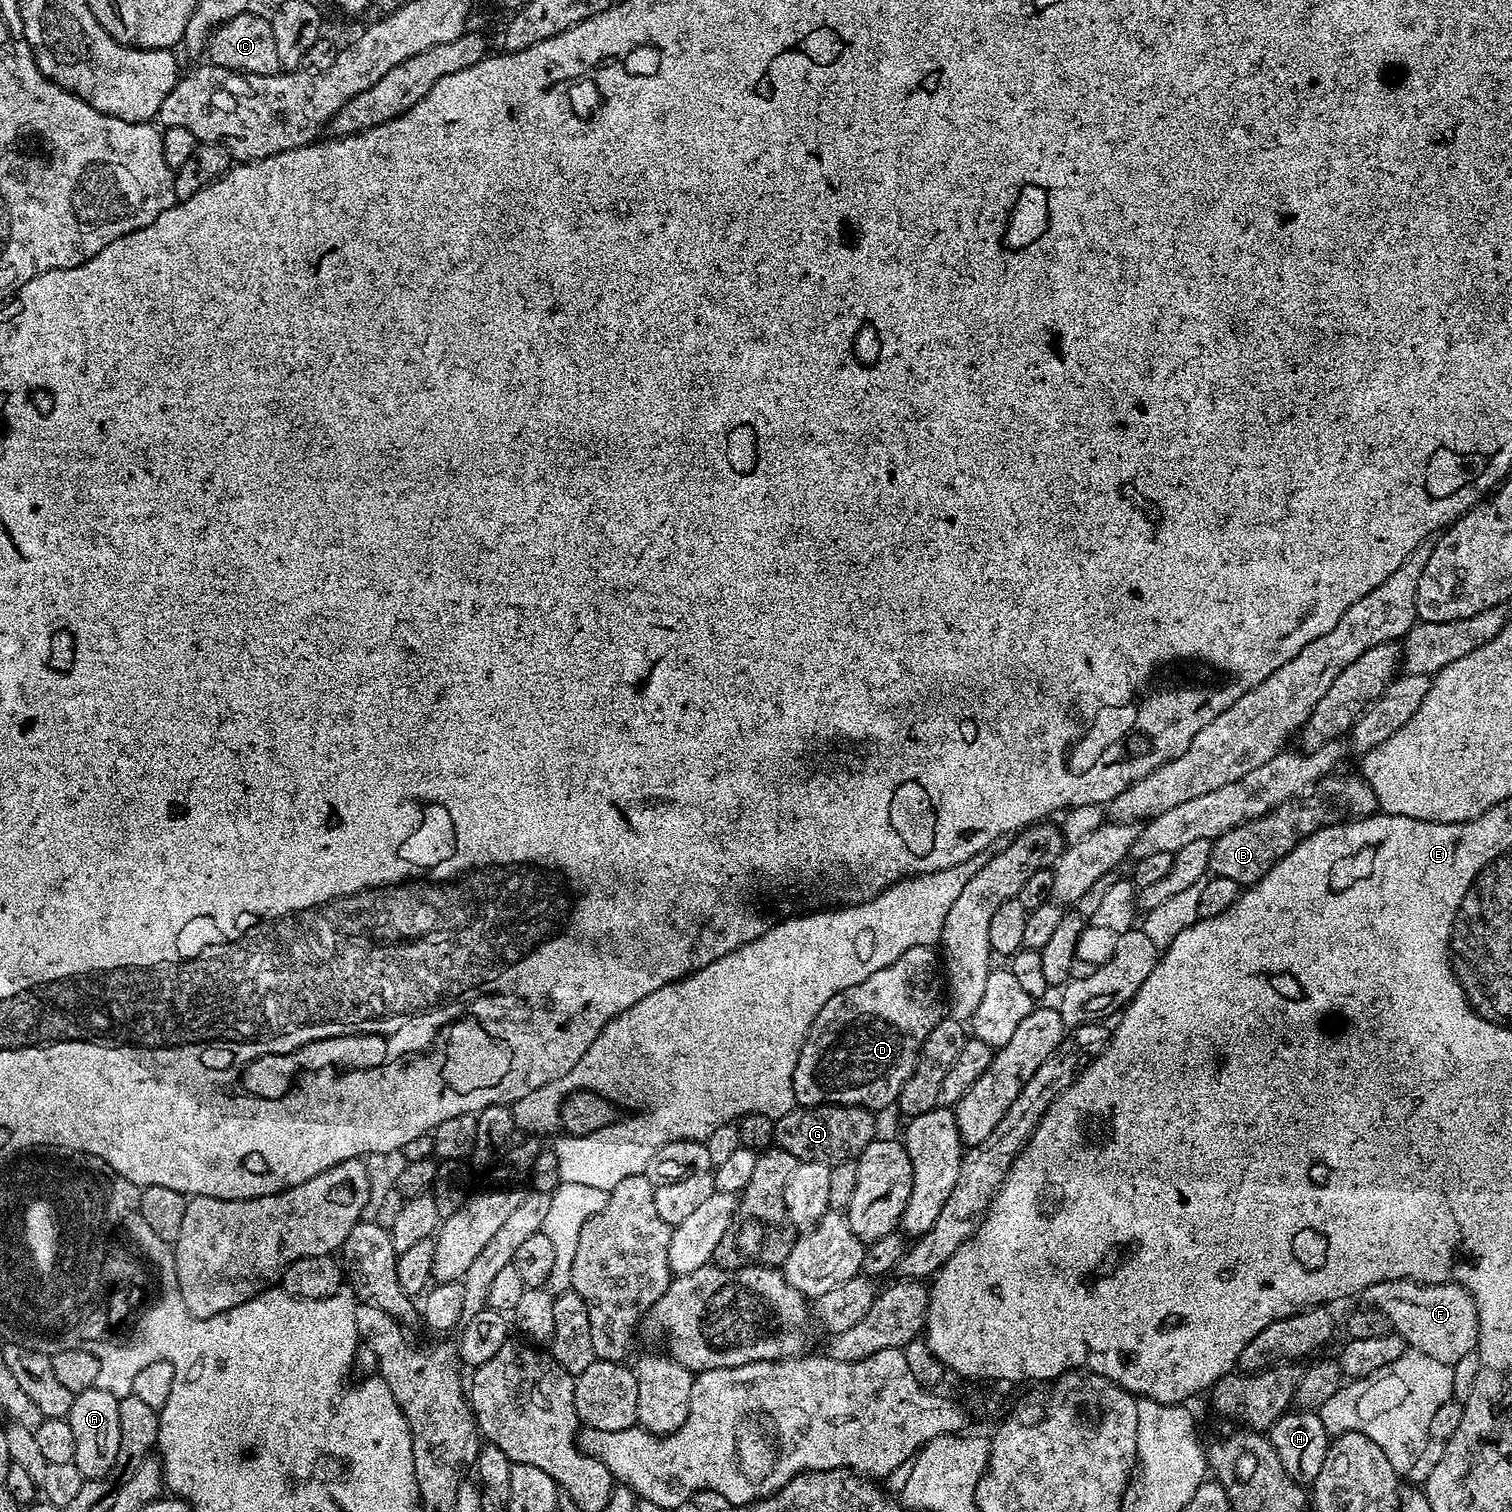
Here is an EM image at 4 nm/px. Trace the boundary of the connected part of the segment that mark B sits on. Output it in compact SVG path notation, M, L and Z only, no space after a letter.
M1333 774L1324 777L1315 785L1311 794L1305 794L1295 800L1287 800L1273 812L1239 824L1226 834L1212 841L1212 853L1208 863L1212 876L1234 878L1241 886L1257 884L1278 861L1285 859L1289 852L1295 852L1298 845L1304 843L1307 836L1314 836L1322 828L1334 828L1344 821L1367 820L1378 812L1374 790L1359 774L1340 776Z

